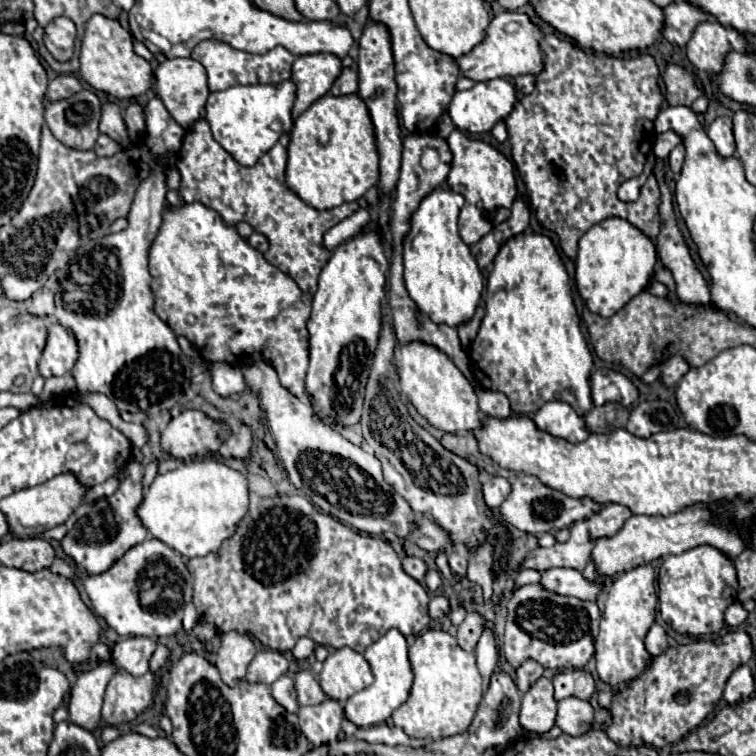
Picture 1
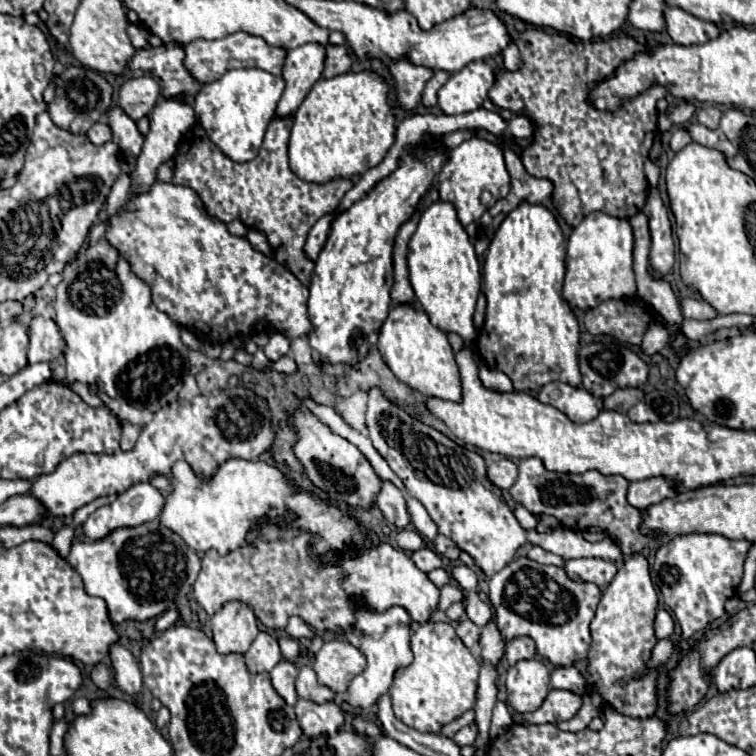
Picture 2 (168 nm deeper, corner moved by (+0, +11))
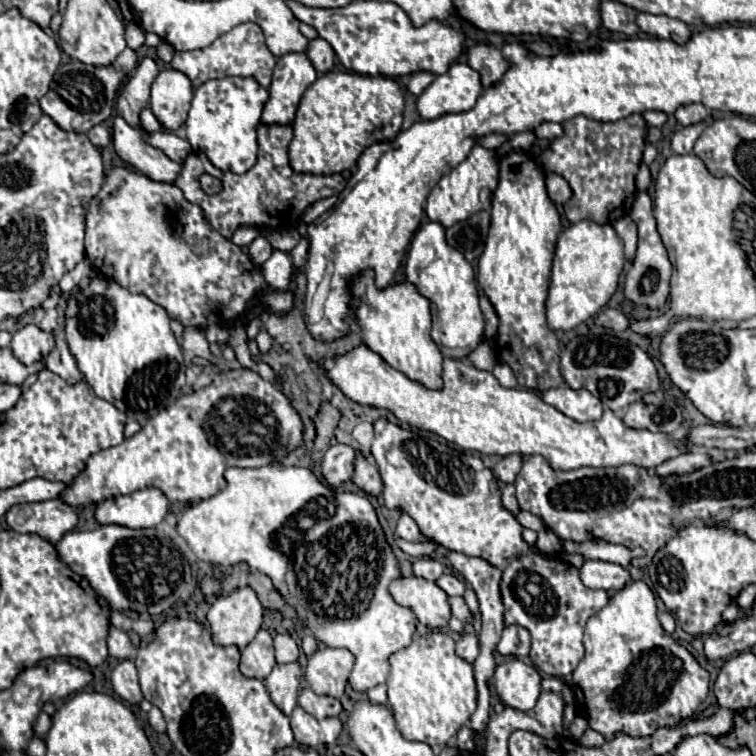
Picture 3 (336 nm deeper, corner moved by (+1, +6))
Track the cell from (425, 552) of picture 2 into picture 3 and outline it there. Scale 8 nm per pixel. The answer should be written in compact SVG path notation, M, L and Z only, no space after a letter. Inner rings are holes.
M420 558L414 562L414 574L424 580L438 580L442 576L442 564L434 558Z

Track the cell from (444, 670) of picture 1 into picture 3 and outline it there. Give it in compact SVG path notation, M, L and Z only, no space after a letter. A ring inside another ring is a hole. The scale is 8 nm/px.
M438 630L416 638L408 648L390 656L388 702L394 712L400 734L412 742L424 742L432 748L446 746L458 730L468 724L476 710L476 682L472 664L456 656L454 640Z

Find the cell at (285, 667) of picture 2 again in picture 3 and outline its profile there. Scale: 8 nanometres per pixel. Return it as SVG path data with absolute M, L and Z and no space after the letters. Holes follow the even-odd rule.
M298 662L276 664L274 670L270 672L270 676L264 680L264 686L266 686L272 702L286 716L290 716L292 710L296 708L300 680L302 680L302 668Z

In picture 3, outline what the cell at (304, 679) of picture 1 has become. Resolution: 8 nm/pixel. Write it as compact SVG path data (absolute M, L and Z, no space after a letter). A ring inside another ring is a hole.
M304 688L300 692L298 706L302 706L308 714L314 714L314 718L318 718L318 720L328 718L328 716L338 716L342 712L342 704L336 698L318 696L310 688Z

